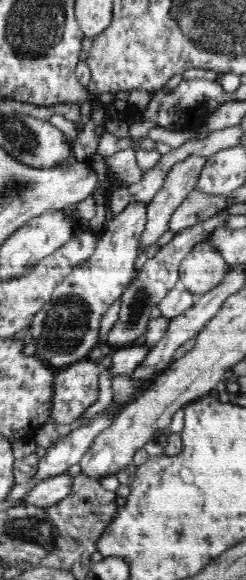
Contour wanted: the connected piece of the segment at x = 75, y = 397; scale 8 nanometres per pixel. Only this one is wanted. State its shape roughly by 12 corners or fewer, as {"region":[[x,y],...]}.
{"region":[[87,358],[56,371],[51,421],[68,425],[98,399]]}

